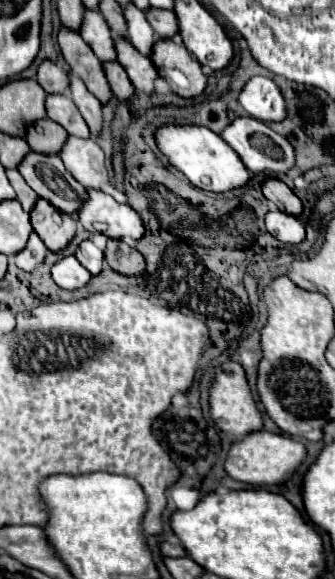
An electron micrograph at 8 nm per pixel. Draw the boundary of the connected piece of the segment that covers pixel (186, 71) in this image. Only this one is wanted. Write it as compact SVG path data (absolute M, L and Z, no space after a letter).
M158 40L154 44L154 52L152 52L152 62L158 66L158 72L164 80L168 80L166 70L180 70L188 80L190 80L190 88L180 90L176 84L170 82L172 90L184 98L194 98L200 96L208 84L206 74L202 72L202 64L180 44L172 42L172 40Z

